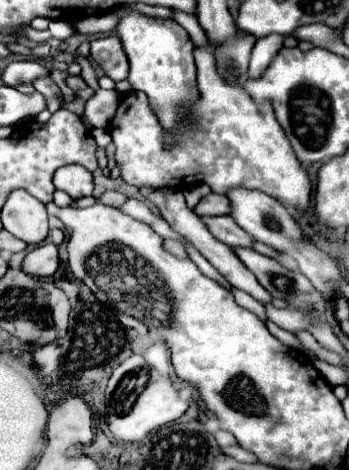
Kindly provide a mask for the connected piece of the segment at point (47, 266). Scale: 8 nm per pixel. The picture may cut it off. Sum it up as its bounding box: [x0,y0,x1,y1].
[23,243,59,277]

